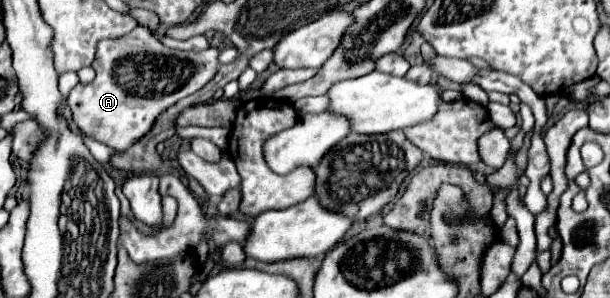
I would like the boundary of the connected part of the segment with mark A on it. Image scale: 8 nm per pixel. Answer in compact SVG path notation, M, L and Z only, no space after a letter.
M142 25L126 37L104 39L98 43L98 55L92 63L96 69L94 83L76 85L68 97L74 121L86 135L124 151L152 129L160 113L214 79L218 73L218 55L220 49L216 47L208 47L206 51L168 51L168 47Z

